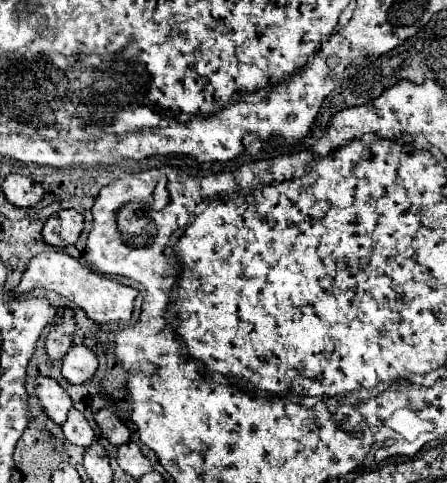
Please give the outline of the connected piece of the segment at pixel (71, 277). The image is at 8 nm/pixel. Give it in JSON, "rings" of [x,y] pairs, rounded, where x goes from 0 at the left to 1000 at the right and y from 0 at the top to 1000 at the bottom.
{"rings":[[[103,520],[85,524],[81,532],[67,536],[58,561],[49,565],[49,582],[36,594],[36,607],[58,607],[67,598],[107,598],[121,607],[134,607],[148,619],[161,619],[197,660],[215,669],[242,669],[242,665],[291,665],[295,656],[295,631],[309,611],[304,598],[273,590],[264,582],[251,582],[242,573],[224,573],[219,565],[183,553],[170,536],[161,536],[152,524],[139,520]]]}

